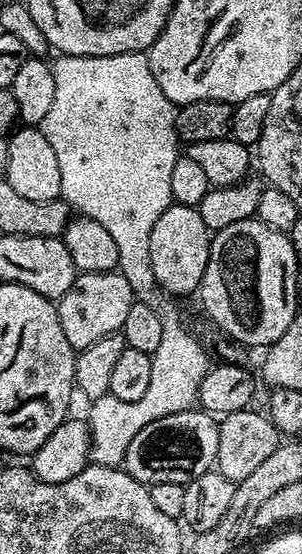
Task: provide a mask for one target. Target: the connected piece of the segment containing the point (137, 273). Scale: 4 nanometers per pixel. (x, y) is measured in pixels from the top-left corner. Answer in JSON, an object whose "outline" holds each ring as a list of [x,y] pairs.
{"outline":[[[146,52],[111,56],[59,55],[57,59],[52,65],[56,95],[52,97],[52,106],[40,127],[60,165],[61,199],[81,215],[100,222],[100,226],[112,234],[116,250],[120,250],[117,271],[128,278],[128,286],[132,286],[136,299],[152,306],[156,314],[160,314],[160,322],[164,322],[164,338],[160,338],[160,346],[156,346],[150,357],[152,386],[148,386],[140,402],[124,402],[121,398],[109,395],[96,398],[89,405],[91,461],[118,466],[125,461],[132,438],[136,438],[136,434],[144,430],[148,422],[156,422],[156,418],[164,418],[168,414],[180,414],[197,405],[200,382],[204,382],[204,374],[212,367],[212,359],[206,353],[205,346],[181,324],[181,314],[166,301],[169,299],[160,291],[152,274],[152,226],[156,226],[160,214],[164,214],[164,210],[168,210],[172,203],[172,166],[176,166],[180,155],[178,108],[168,98],[164,98],[164,90],[156,86],[156,78],[152,78],[150,57]]]}

